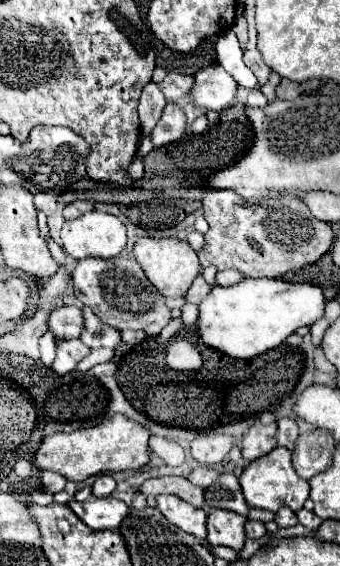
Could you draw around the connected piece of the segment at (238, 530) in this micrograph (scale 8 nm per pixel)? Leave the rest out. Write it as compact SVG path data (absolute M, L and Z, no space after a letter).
M209 509L207 515L207 541L213 547L227 545L233 549L241 549L245 543L245 525L247 517L231 511Z

